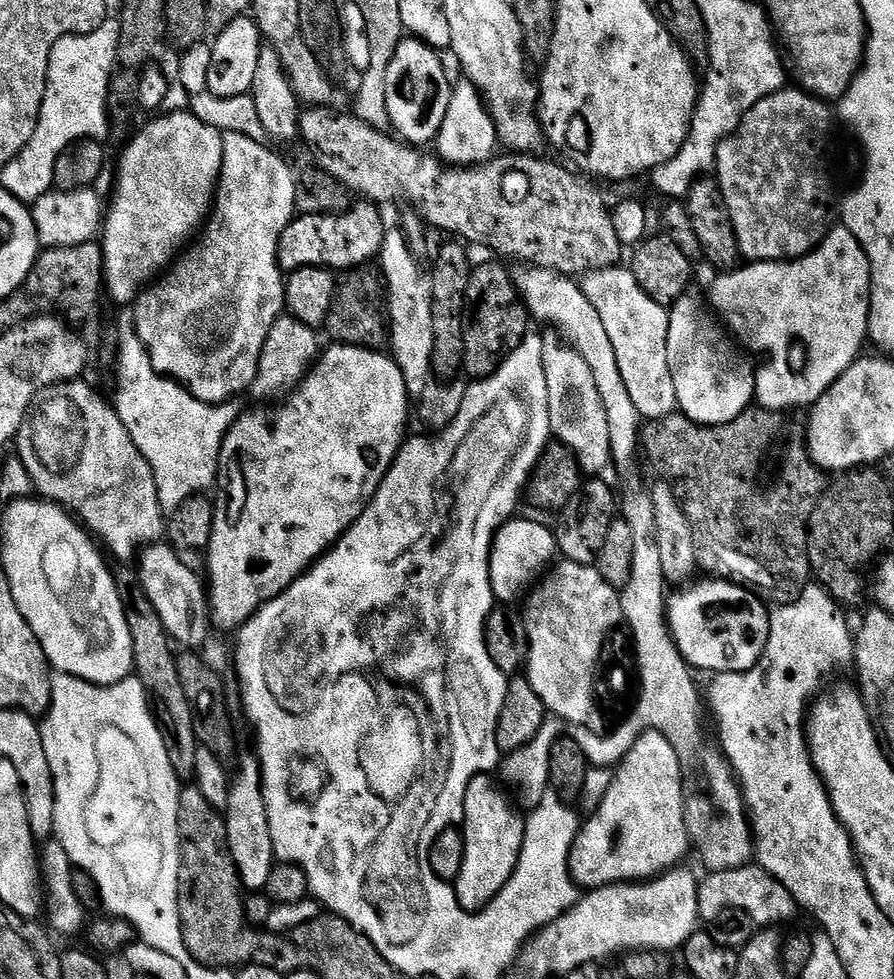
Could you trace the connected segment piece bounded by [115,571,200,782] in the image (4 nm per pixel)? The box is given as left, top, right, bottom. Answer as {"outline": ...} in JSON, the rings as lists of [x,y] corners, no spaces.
{"outline":[[[117,571],[115,578],[126,614],[126,626],[130,626],[135,679],[140,680],[146,690],[148,703],[152,706],[152,715],[156,717],[156,725],[162,734],[162,742],[166,742],[166,754],[170,754],[170,766],[174,766],[176,776],[181,782],[191,781],[196,774],[200,745],[197,744],[194,734],[192,707],[186,698],[186,690],[182,690],[182,682],[178,678],[177,653],[172,652],[174,641],[169,636],[166,626],[162,626],[158,610],[154,610],[150,598],[146,598],[137,573]]]}

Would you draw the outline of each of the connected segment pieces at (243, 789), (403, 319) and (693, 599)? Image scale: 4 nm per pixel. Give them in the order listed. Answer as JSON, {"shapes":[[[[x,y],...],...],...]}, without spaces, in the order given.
{"shapes":[[[[255,755],[239,757],[240,765],[231,777],[232,789],[226,809],[226,838],[230,842],[230,854],[234,858],[234,866],[238,866],[240,880],[249,893],[264,892],[266,882],[270,882],[270,874],[276,867],[276,851],[274,838],[270,838],[270,822],[267,821],[267,803],[264,801],[264,780],[260,772],[260,762]]],[[[385,231],[384,244],[380,248],[378,268],[386,285],[386,312],[390,317],[390,355],[406,382],[409,397],[419,398],[426,384],[433,379],[432,351],[434,350],[434,318],[432,317],[432,281],[427,271],[420,272],[417,253],[413,252],[403,231]]],[[[704,579],[708,580],[673,591],[667,597],[667,624],[677,650],[692,670],[701,668],[707,674],[750,670],[766,650],[769,605],[757,593],[729,580]]]]}

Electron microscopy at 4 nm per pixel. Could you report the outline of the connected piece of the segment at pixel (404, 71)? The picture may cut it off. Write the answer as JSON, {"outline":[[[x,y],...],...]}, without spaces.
{"outline":[[[404,38],[390,62],[390,70],[386,70],[388,123],[391,131],[409,146],[431,145],[442,130],[442,118],[446,118],[454,84],[451,79],[448,81],[440,56],[437,49],[423,40]]]}

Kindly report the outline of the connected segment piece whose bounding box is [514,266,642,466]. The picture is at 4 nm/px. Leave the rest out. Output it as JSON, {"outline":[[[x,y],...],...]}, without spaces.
{"outline":[[[535,266],[519,270],[521,272],[517,271],[514,279],[524,307],[535,319],[537,316],[552,323],[549,325],[571,344],[573,350],[586,358],[586,366],[590,366],[590,374],[594,374],[594,382],[598,382],[598,395],[602,398],[602,406],[606,406],[606,422],[610,422],[613,461],[624,460],[626,465],[632,465],[640,448],[642,418],[631,401],[630,390],[626,390],[626,382],[622,382],[622,370],[618,370],[618,358],[614,358],[614,346],[606,335],[606,326],[602,326],[602,318],[598,318],[598,310],[590,306],[583,287],[575,279]]]}

